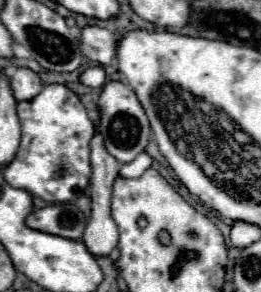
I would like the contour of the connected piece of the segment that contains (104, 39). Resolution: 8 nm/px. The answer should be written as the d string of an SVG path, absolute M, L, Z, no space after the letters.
M87 26L81 30L79 40L81 40L81 50L89 60L99 62L101 66L109 66L115 60L121 34L97 26Z

